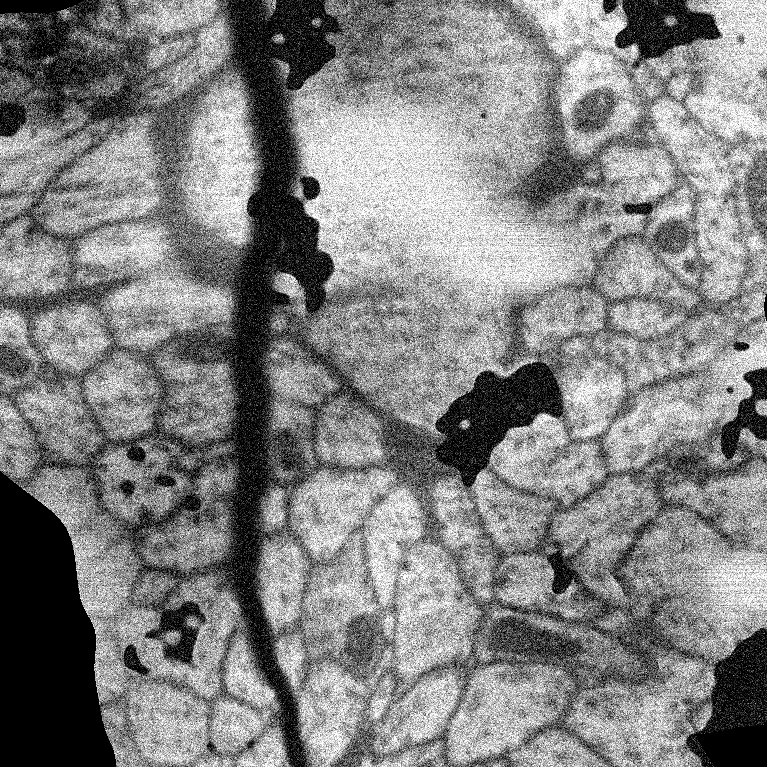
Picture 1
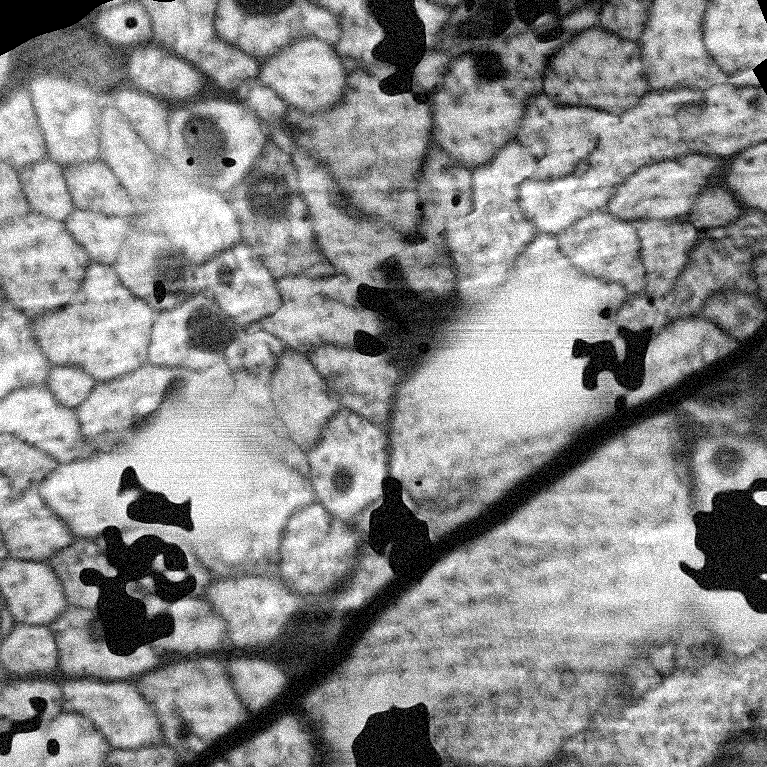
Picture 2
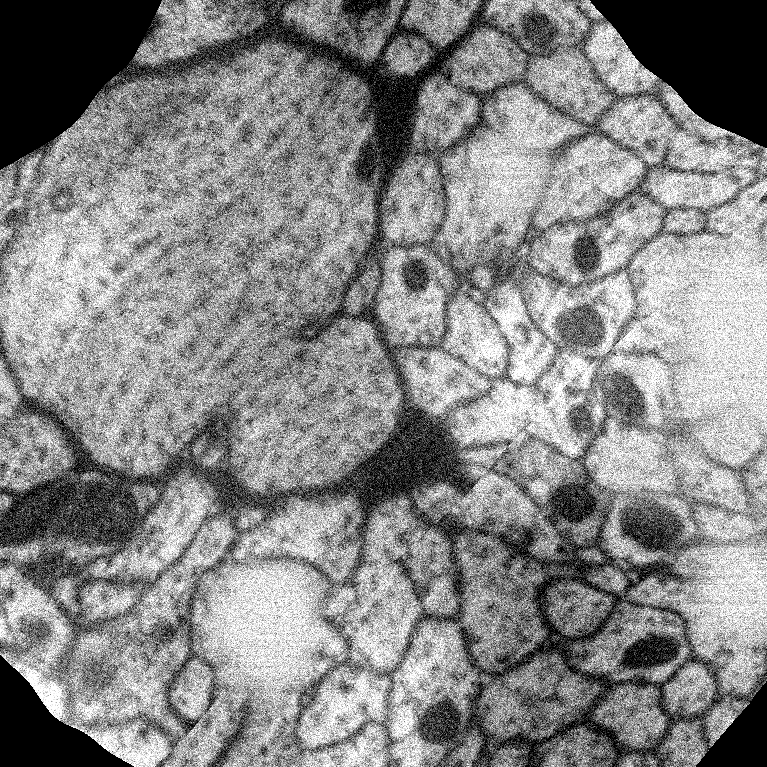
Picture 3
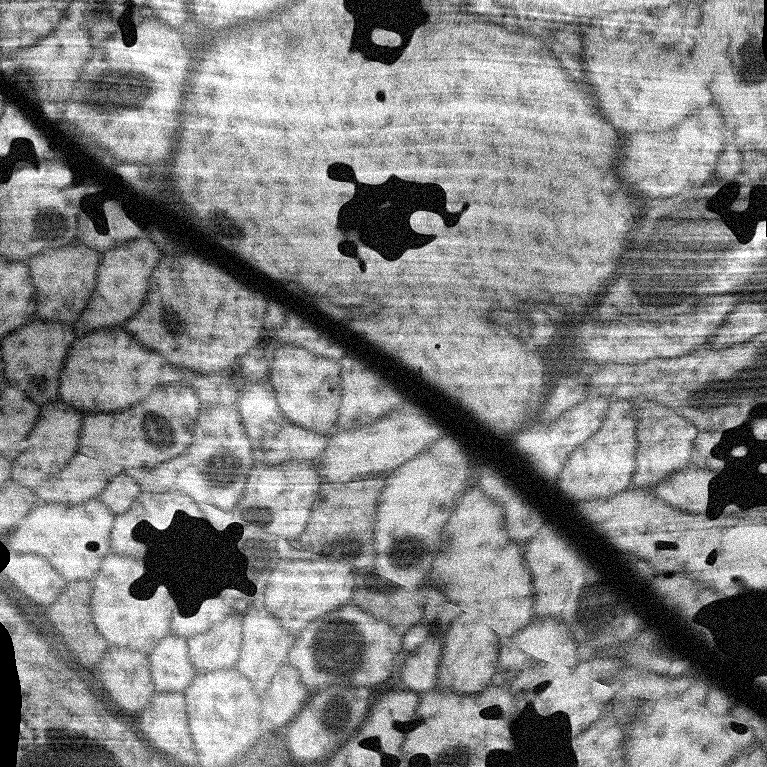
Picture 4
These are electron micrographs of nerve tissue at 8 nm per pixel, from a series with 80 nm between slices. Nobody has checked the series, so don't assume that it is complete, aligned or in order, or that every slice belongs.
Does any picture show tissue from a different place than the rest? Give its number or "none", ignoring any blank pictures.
none

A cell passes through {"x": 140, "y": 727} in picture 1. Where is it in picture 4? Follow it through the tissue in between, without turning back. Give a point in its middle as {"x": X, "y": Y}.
{"x": 132, "y": 606}

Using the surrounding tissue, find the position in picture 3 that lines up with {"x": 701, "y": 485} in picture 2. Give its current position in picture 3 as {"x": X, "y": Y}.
{"x": 62, "y": 431}

